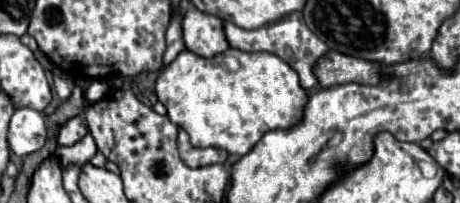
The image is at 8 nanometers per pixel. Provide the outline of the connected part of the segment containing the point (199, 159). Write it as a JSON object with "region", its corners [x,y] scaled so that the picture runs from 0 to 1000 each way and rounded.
{"region":[[[389,640],[389,690],[385,690],[389,768],[411,828],[433,828],[433,818],[454,818],[454,808],[489,808],[498,759],[480,729],[424,729],[411,700],[411,670],[402,640]]]}

